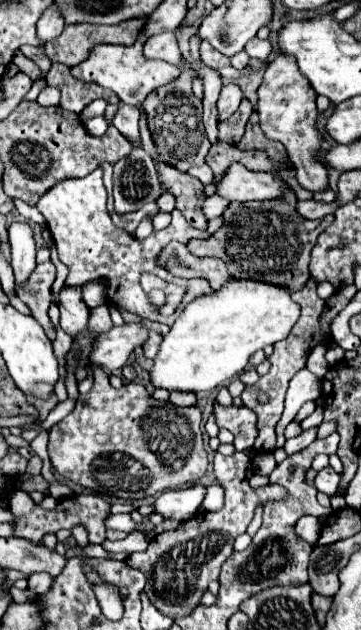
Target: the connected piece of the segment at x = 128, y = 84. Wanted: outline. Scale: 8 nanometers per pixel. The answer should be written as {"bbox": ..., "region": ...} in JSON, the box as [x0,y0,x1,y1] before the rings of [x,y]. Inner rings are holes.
{"bbox":[72,35,180,107],"region":[[[140,35],[136,39],[136,43],[130,45],[130,47],[124,47],[124,45],[96,45],[86,61],[72,67],[72,75],[76,79],[84,81],[84,83],[96,83],[104,89],[114,91],[120,97],[120,101],[126,103],[126,105],[140,107],[142,101],[148,97],[148,93],[152,93],[154,89],[160,89],[162,85],[168,85],[180,73],[178,67],[174,67],[166,61],[146,59],[144,53],[142,53],[144,43],[146,43],[146,35]]]}

